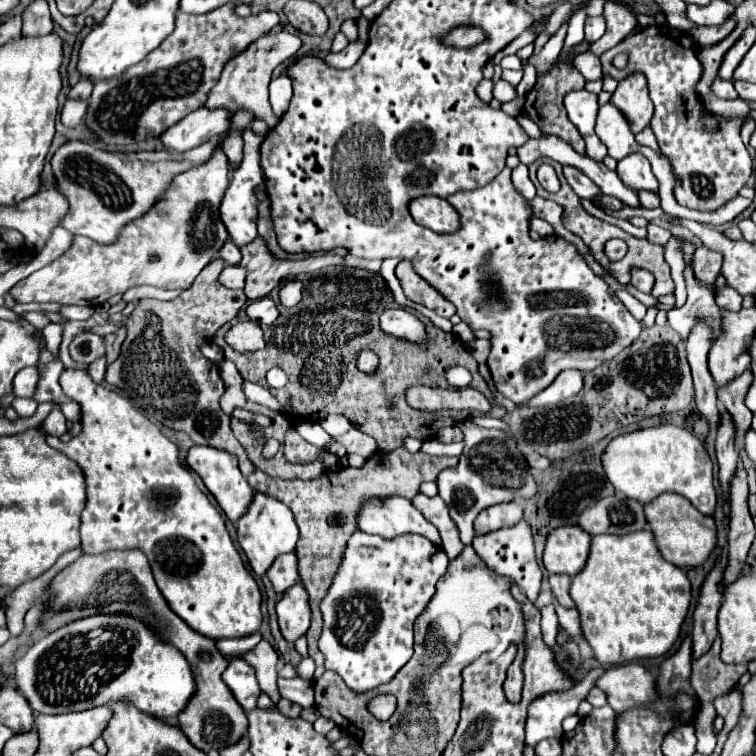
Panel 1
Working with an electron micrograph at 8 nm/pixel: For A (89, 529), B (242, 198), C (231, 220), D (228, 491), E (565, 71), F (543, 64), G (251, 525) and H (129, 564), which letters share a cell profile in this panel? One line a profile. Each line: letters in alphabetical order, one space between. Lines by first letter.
A
B C
D
E
F
G
H

